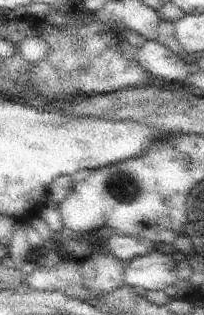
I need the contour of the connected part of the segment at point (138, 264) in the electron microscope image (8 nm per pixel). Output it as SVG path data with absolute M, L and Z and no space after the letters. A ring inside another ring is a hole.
M155 248L153 252L125 263L125 283L133 288L141 286L146 290L164 291L180 279L177 265L172 255Z

